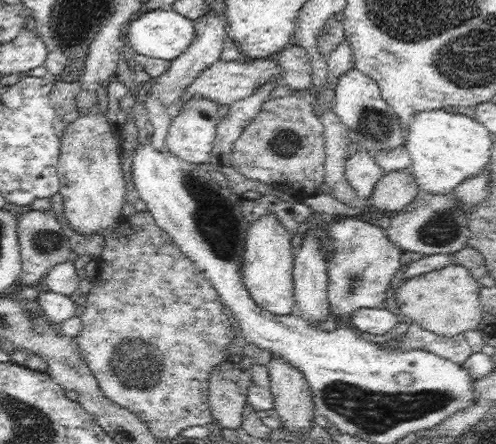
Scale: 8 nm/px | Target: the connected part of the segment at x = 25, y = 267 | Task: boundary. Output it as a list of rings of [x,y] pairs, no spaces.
[[[31,209],[17,217],[17,236],[22,264],[17,287],[32,286],[42,281],[56,264],[68,261],[71,258],[71,249],[53,212]]]

